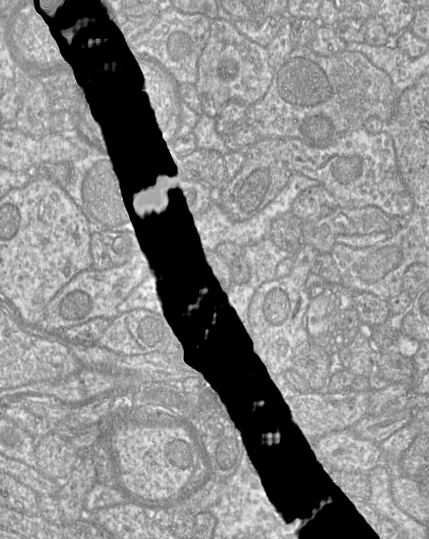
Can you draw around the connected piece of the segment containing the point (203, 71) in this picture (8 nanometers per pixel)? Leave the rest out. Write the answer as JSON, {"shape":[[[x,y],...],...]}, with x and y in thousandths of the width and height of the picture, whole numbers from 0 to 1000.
{"shape":[[[513,33],[492,37],[487,71],[457,122],[457,171],[473,210],[487,217],[503,217],[536,186],[592,193],[620,174],[636,147],[622,89],[557,61],[541,41]]]}

